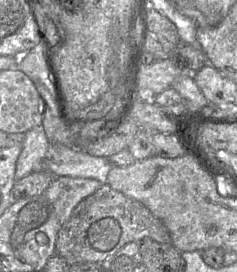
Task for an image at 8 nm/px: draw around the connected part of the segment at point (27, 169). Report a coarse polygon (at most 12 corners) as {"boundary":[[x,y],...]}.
{"boundary":[[42,126],[22,135],[16,181],[41,169],[49,148]]}

